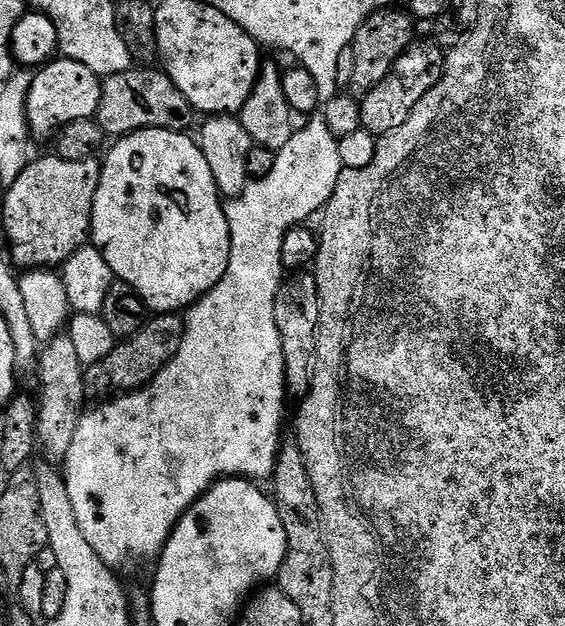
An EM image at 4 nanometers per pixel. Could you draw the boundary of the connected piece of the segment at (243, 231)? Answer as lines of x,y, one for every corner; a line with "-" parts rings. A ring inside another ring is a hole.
316,116
304,127
297,129
286,148
276,151
274,168
265,178
249,181
246,189
236,198
227,199
224,211
230,228
230,264
226,276
208,294
203,294
199,302
195,302
184,318
184,339
182,348
178,348
178,356
158,372
148,385
131,394
121,394
111,400
104,400
101,406
85,409
80,416
80,423
74,434
74,442
70,446
66,459
66,481
70,492
70,504
74,504
74,516
78,516
78,528
82,528
82,536
90,543
90,548
102,556
107,566
121,568
127,562
140,562
143,558
155,559
164,550
168,537
178,524
182,515
221,478
247,478
249,480
271,479
276,470
276,456
280,453
282,437
280,425
284,422
284,357
282,356
282,340
278,336
278,324
274,324
274,300
278,296
280,283
286,277
282,260
282,240
286,232
297,229
311,214
319,215
327,206
334,188
338,184
338,176
345,170
340,155
340,139
334,137
330,128
326,128
323,117

